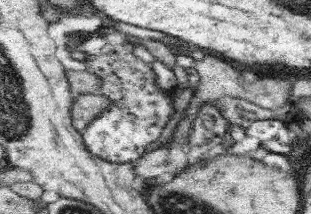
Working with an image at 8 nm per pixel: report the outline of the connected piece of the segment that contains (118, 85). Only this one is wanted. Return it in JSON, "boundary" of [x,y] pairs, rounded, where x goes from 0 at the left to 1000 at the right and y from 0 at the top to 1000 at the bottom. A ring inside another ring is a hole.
{"boundary":[[[415,196],[392,210],[347,206],[328,224],[322,257],[277,252],[277,271],[267,280],[289,304],[280,327],[322,364],[322,393],[328,393],[322,444],[341,449],[360,491],[341,519],[328,519],[328,537],[296,556],[296,575],[264,617],[264,636],[277,687],[296,720],[370,766],[431,766],[457,738],[476,673],[502,664],[527,626],[527,607],[540,598],[547,542],[559,533],[559,430],[521,425],[508,407],[505,346],[492,304],[476,308],[463,280],[450,280],[431,252],[431,210]]]}

